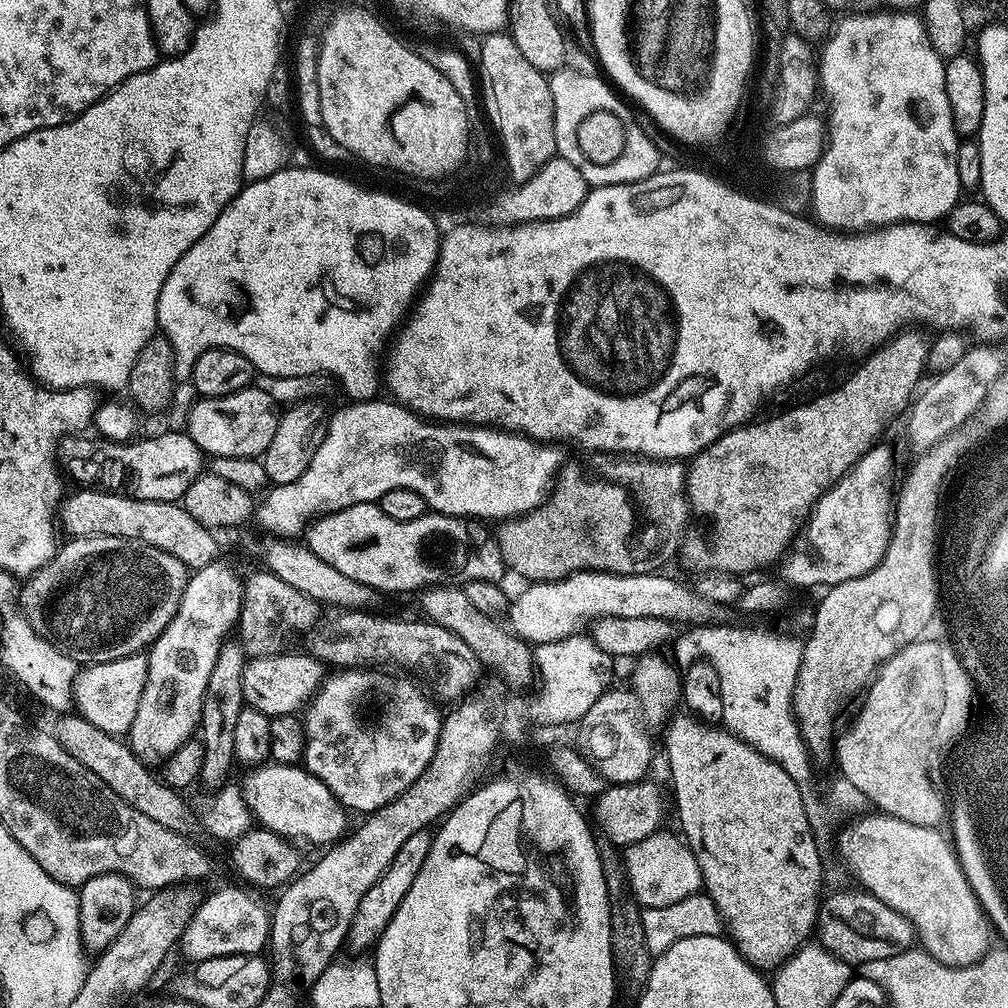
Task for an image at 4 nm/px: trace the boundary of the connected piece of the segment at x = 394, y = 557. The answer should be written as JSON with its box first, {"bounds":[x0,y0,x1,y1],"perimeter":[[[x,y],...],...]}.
{"bounds":[306,503,506,594],"perimeter":[[[379,503],[359,504],[313,519],[306,528],[306,543],[310,551],[322,558],[322,562],[334,566],[334,570],[346,574],[346,578],[362,582],[369,590],[378,588],[382,592],[416,594],[426,587],[438,584],[463,586],[470,580],[483,580],[489,574],[493,581],[503,581],[506,565],[499,543],[493,537],[492,540],[488,537],[488,532],[484,529],[487,527],[484,526],[476,526],[472,533],[468,533],[468,524],[467,519],[443,516],[441,512],[434,511],[414,518],[414,522],[394,522],[394,518],[389,518],[380,509]]]}

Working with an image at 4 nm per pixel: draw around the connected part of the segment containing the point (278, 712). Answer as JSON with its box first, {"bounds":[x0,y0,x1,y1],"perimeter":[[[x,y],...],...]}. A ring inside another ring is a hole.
{"bounds":[242,650,326,718],"perimeter":[[[285,650],[275,656],[254,656],[244,665],[242,694],[247,707],[258,710],[270,718],[299,713],[316,695],[320,681],[326,675],[325,665],[303,651]]]}

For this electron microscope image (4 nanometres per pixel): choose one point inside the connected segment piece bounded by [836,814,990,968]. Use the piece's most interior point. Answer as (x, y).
(913, 868)

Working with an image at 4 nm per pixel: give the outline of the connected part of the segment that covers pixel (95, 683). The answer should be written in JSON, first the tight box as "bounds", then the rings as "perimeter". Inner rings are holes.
{"bounds":[72,652,150,738],"perimeter":[[[144,652],[81,667],[72,687],[75,711],[86,722],[90,722],[91,726],[96,726],[108,735],[120,738],[131,733],[132,723],[138,714],[138,704],[146,686],[149,667],[150,660]]]}

